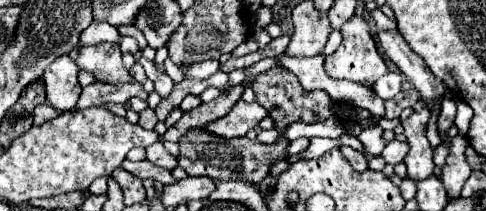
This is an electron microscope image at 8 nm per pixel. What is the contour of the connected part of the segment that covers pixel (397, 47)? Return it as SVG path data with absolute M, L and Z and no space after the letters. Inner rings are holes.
M380 31L378 41L382 45L384 55L406 75L406 79L418 89L422 101L430 103L434 99L442 99L446 87L424 67L424 59L420 59L402 39L398 31Z

